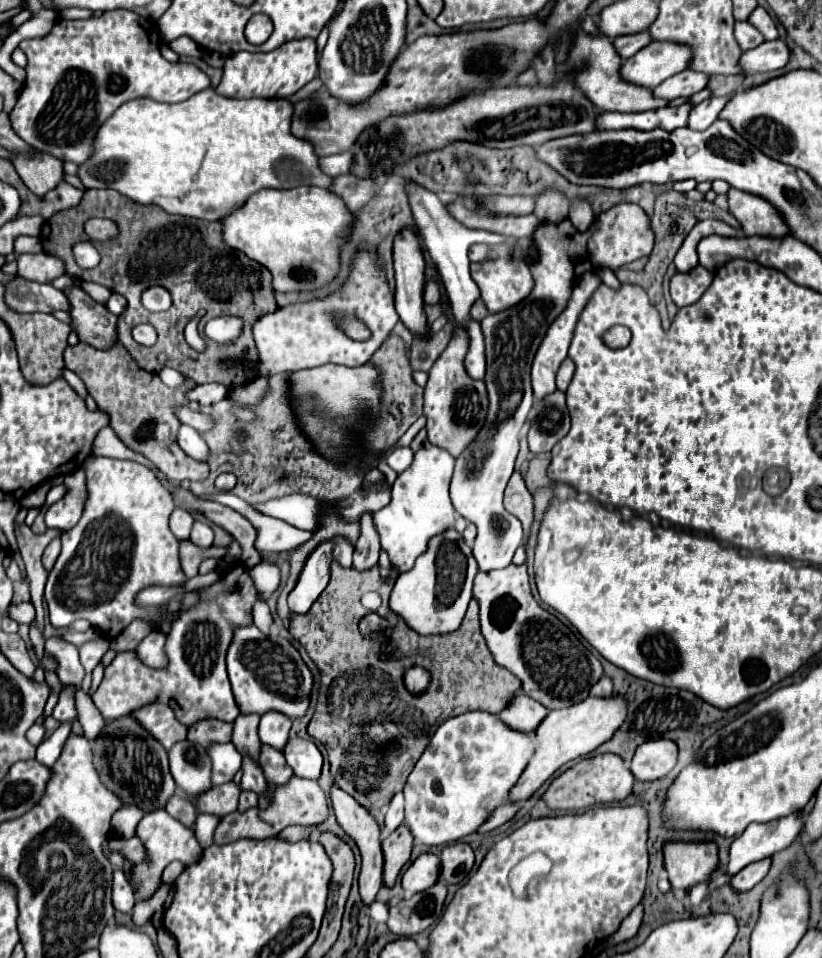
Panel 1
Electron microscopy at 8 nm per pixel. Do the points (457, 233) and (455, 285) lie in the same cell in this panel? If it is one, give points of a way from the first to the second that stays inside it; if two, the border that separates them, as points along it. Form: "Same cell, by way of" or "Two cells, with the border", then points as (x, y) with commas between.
Same cell, by way of (442, 258)

